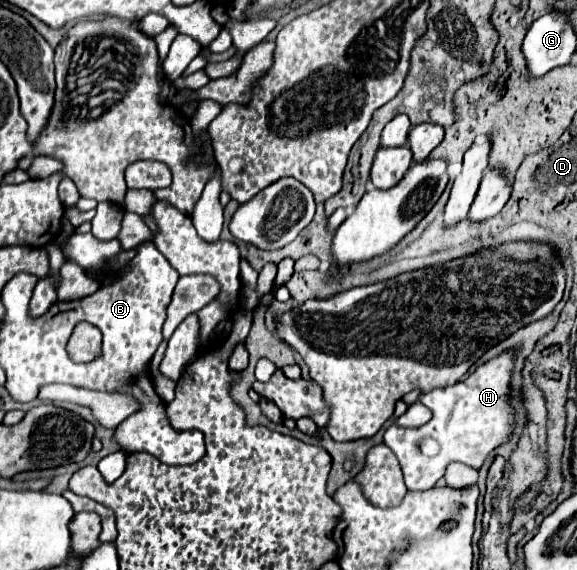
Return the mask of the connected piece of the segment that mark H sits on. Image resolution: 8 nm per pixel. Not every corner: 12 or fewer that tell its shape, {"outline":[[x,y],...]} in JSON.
{"outline":[[520,348],[420,396],[432,420],[384,444],[408,490],[480,470],[514,432]]}

